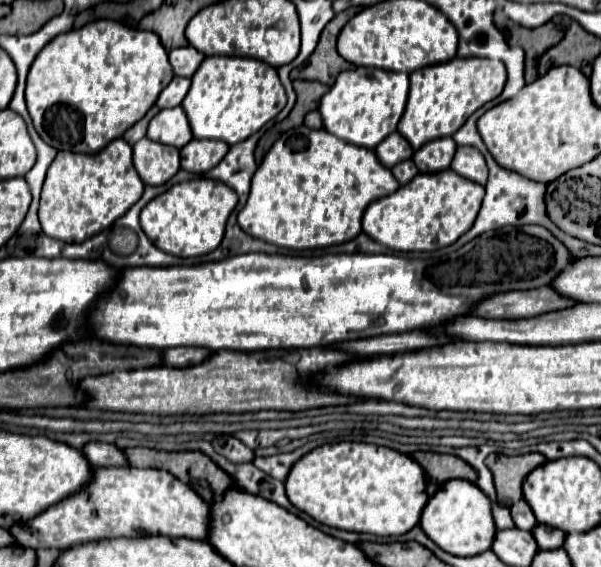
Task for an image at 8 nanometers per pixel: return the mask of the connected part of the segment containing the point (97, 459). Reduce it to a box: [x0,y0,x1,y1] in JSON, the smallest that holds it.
[81,442,127,466]

